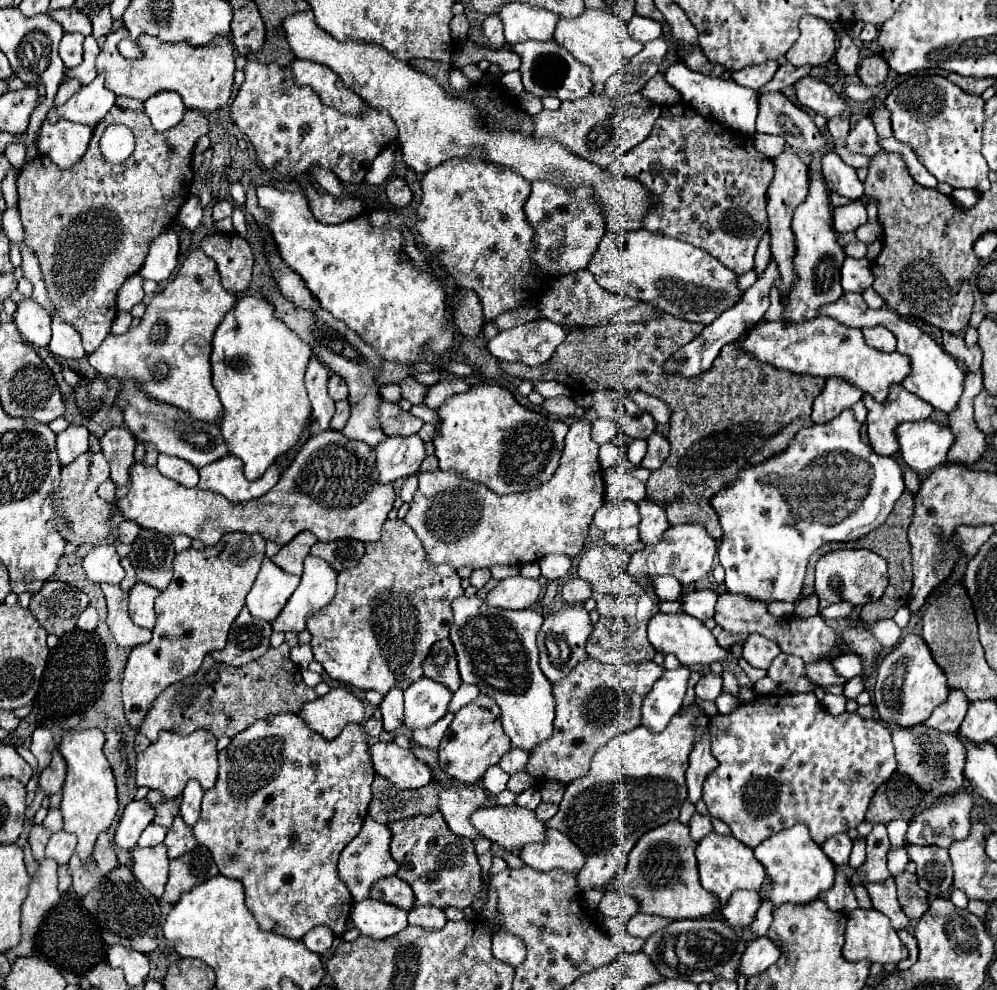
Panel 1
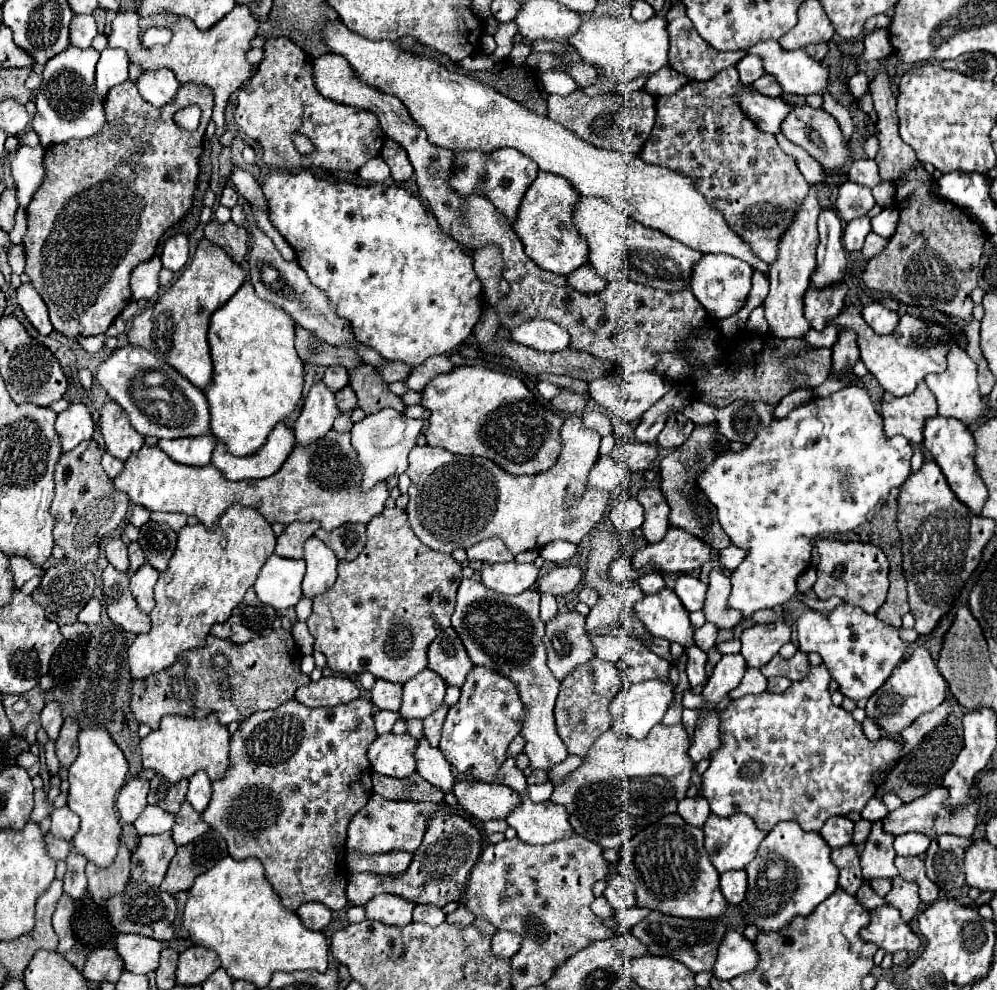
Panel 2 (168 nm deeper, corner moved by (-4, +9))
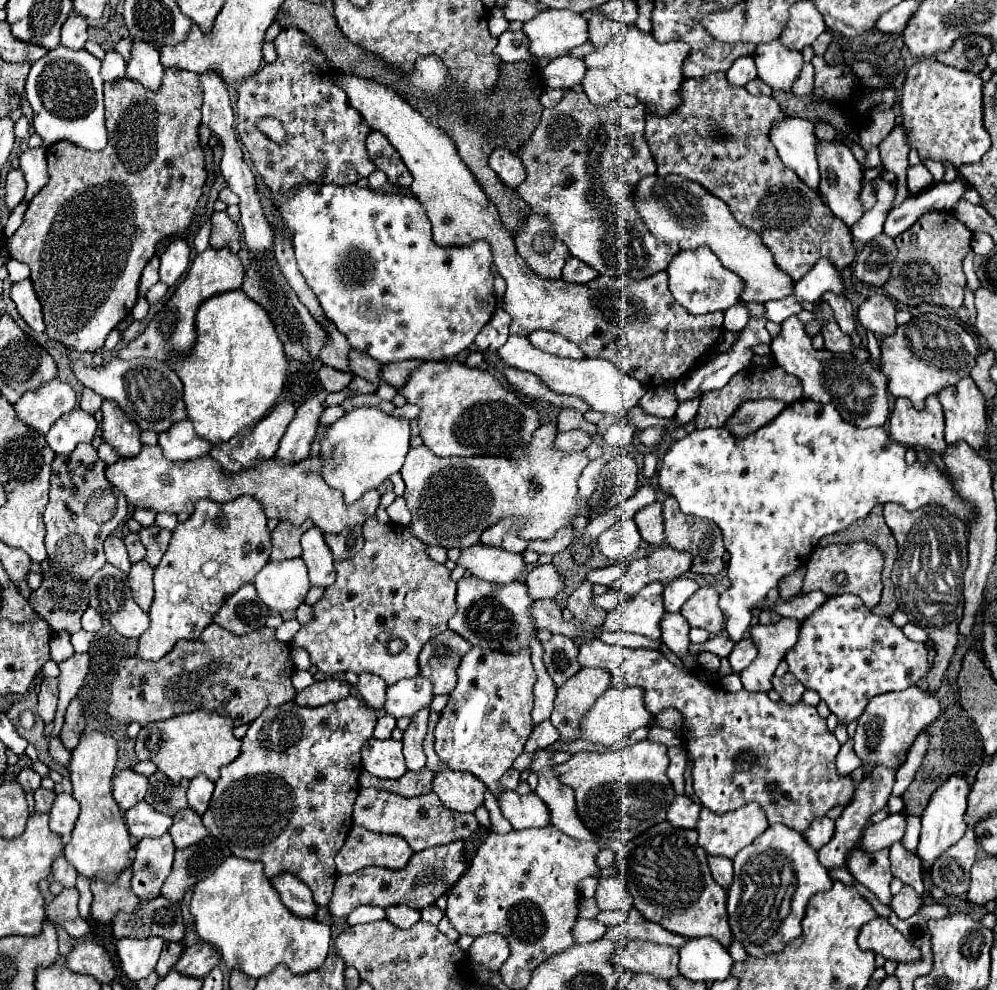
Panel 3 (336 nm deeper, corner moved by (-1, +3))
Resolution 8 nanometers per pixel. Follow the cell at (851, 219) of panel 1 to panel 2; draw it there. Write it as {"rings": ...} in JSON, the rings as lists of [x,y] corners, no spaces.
{"rings":[[[844,182],[836,196],[836,212],[844,222],[864,216],[874,206],[874,196],[870,188],[864,188],[854,182]]]}

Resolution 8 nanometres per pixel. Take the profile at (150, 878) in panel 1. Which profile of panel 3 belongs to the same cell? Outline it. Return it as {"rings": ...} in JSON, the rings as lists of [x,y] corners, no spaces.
{"rings":[[[165,832],[159,838],[143,838],[137,844],[137,856],[133,860],[133,892],[143,898],[151,900],[161,894],[161,886],[171,872],[173,866],[175,846]]]}

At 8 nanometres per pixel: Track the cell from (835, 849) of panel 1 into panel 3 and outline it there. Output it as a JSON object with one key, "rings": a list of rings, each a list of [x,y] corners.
{"rings":[[[823,816],[823,818],[815,818],[813,822],[811,822],[811,826],[805,830],[805,840],[809,842],[809,846],[811,848],[815,848],[815,850],[819,850],[825,842],[829,842],[831,840],[831,834],[835,832],[835,822],[831,820],[831,818],[827,818],[827,816]]]}

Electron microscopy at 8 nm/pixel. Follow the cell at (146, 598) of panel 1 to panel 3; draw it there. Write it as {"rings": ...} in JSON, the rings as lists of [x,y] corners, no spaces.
{"rings":[[[145,560],[135,562],[129,572],[129,584],[135,602],[147,612],[153,602],[153,568]]]}

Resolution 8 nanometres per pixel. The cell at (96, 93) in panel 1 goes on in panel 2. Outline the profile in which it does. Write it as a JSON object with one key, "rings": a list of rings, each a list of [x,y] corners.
{"rings":[[[106,48],[96,66],[96,94],[104,98],[110,88],[128,80],[128,56],[122,50]]]}

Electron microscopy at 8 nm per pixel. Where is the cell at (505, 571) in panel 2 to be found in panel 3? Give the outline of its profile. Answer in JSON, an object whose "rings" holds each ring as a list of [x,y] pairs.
{"rings":[[[481,542],[461,548],[461,556],[457,564],[469,570],[477,578],[483,578],[487,582],[499,582],[499,584],[519,580],[525,568],[521,554],[499,550],[495,546],[487,546]]]}

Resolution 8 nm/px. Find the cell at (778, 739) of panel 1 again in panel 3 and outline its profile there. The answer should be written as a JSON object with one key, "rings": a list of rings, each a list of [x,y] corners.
{"rings":[[[599,638],[591,640],[591,642],[585,642],[583,646],[579,646],[579,662],[581,666],[593,666],[593,668],[603,668],[611,674],[611,686],[613,688],[627,688],[627,686],[639,686],[645,690],[645,706],[647,710],[651,710],[653,716],[661,714],[663,710],[667,708],[675,708],[681,712],[683,716],[683,726],[681,726],[681,734],[683,738],[687,738],[687,752],[689,752],[689,758],[693,762],[693,770],[691,770],[691,776],[693,776],[693,790],[697,794],[697,798],[701,800],[701,804],[717,814],[723,814],[727,810],[735,810],[739,806],[743,806],[743,802],[751,802],[751,800],[757,800],[765,814],[767,814],[767,820],[769,824],[785,824],[793,830],[799,830],[801,834],[807,830],[807,826],[819,818],[819,816],[825,816],[829,808],[837,806],[837,804],[847,804],[851,800],[851,794],[853,794],[853,780],[851,778],[845,778],[845,776],[839,776],[837,770],[835,770],[835,756],[841,748],[841,744],[837,742],[837,738],[833,734],[829,734],[827,726],[825,726],[825,720],[817,714],[817,710],[813,706],[807,706],[803,702],[795,704],[795,706],[787,706],[785,702],[771,702],[767,694],[759,692],[759,694],[751,694],[747,690],[741,690],[741,692],[725,692],[721,688],[719,682],[715,680],[709,680],[709,682],[703,682],[701,680],[701,668],[685,668],[685,666],[677,666],[673,662],[669,662],[659,650],[651,650],[651,648],[625,648],[625,646],[611,646],[611,644],[603,644]]]}

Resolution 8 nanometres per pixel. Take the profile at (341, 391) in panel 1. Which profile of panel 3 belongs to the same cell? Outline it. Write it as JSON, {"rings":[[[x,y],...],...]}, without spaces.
{"rings":[[[321,366],[319,380],[327,392],[337,392],[337,390],[343,390],[353,380],[353,374],[349,374],[349,372],[345,374],[345,372],[335,370],[331,366]]]}

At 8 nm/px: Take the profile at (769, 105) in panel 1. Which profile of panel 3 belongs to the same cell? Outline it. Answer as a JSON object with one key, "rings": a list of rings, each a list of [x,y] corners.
{"rings":[[[821,140],[819,142],[819,170],[821,170],[821,176],[825,178],[825,182],[819,182],[819,192],[825,198],[825,204],[839,220],[843,220],[851,228],[863,216],[863,204],[859,200],[861,180],[863,180],[861,164],[855,160],[853,152],[847,146]]]}

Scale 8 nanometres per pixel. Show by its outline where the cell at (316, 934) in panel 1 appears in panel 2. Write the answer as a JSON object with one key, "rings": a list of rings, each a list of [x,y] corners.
{"rings":[[[304,904],[300,910],[298,910],[298,916],[302,920],[302,924],[308,928],[308,930],[314,930],[314,932],[322,932],[330,918],[332,918],[332,912],[330,908],[326,908],[324,904]]]}

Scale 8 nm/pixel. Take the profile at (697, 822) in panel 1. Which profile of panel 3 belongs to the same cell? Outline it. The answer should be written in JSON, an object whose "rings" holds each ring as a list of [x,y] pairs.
{"rings":[[[675,796],[667,808],[667,820],[677,828],[693,828],[697,824],[701,806],[689,796]]]}

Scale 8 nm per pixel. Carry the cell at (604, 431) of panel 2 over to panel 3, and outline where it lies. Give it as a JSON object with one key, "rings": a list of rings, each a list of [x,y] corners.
{"rings":[[[573,430],[573,432],[563,432],[557,434],[553,446],[561,452],[577,452],[577,450],[585,450],[589,444],[593,442],[591,436],[583,434],[581,430]]]}

